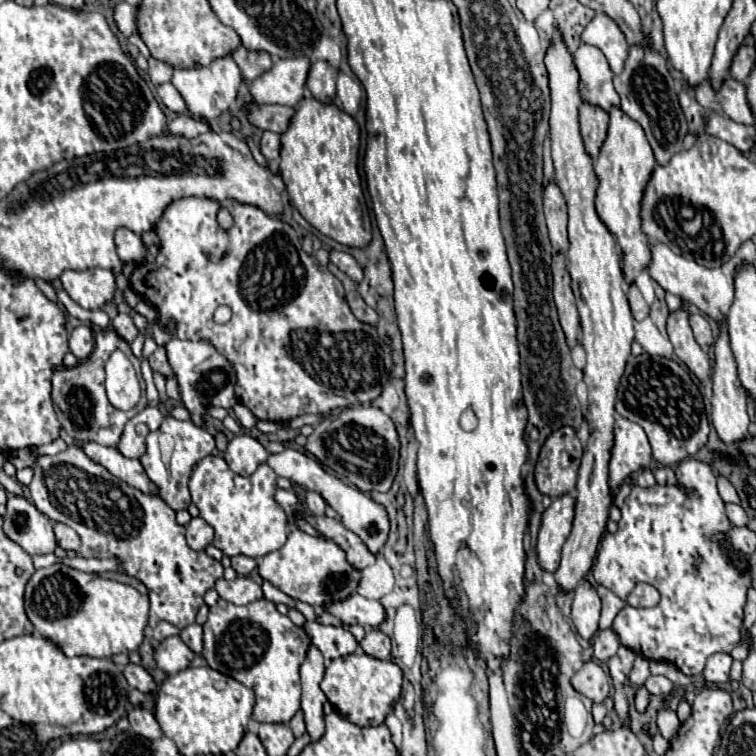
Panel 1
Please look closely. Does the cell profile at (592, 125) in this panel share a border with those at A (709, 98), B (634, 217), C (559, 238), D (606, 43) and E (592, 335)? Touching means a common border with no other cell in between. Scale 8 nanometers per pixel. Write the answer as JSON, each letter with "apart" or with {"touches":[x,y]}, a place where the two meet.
{"A":"apart","B":{"touches":[605,138]},"C":"apart","D":"apart","E":{"touches":[581,134]}}

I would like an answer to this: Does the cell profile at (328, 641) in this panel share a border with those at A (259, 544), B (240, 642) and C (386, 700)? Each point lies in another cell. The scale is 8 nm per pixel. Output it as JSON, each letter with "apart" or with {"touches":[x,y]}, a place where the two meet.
{"A":"apart","B":{"touches":[307,633]},"C":{"touches":[340,656]}}

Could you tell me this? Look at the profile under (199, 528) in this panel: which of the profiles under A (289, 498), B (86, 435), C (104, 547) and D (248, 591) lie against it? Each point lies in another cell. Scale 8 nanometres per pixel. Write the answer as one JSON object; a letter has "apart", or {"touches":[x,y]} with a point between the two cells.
{"A":"apart","B":"apart","C":{"touches":[188,544]},"D":"apart"}

